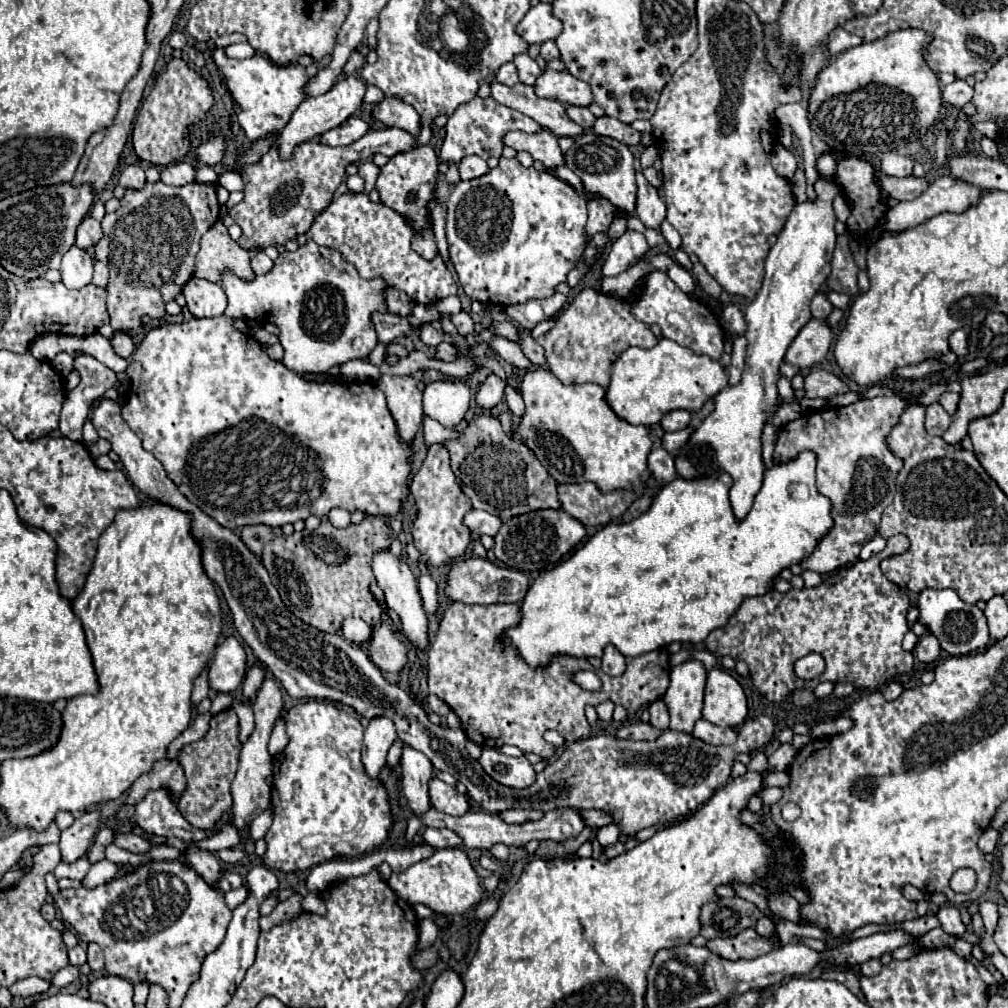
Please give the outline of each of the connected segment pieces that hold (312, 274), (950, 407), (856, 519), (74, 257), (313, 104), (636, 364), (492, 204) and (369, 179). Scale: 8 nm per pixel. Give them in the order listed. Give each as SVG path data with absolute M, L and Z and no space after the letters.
M307 241L295 253L281 253L267 275L247 283L231 271L223 273L221 289L229 305L225 315L235 319L253 319L279 327L279 339L285 349L283 365L297 373L327 373L349 359L361 359L379 343L371 323L373 311L385 311L385 281L361 279L337 251Z
M945 391L945 393L941 395L939 403L943 405L943 409L945 409L949 415L953 415L953 413L957 411L957 405L959 405L959 395L953 393L953 391Z
M875 397L847 407L809 411L781 427L773 461L789 461L805 449L815 451L817 489L833 503L835 525L817 549L801 563L803 571L831 573L841 565L855 563L861 547L875 537L881 515L889 501L893 501L895 477L901 471L901 459L889 453L885 441L905 409L907 401L901 397Z
M73 245L61 261L61 281L67 289L81 289L91 283L93 277L93 259L85 249Z
M345 77L341 81L337 81L327 93L323 95L317 95L317 97L307 97L299 107L297 111L293 113L291 121L287 123L287 127L279 133L279 151L281 151L281 157L283 159L289 159L295 145L307 141L307 139L313 139L313 137L319 137L321 133L325 133L327 129L331 127L337 127L341 125L345 119L349 119L355 111L361 109L363 105L363 97L365 97L365 83L359 79L359 77Z
M659 339L651 349L631 347L611 365L611 381L605 389L605 401L613 413L631 425L655 425L673 409L699 411L713 393L727 385L727 371L719 361L695 355L671 339Z
M501 157L495 169L489 169L489 173L477 179L461 181L449 195L445 227L449 257L455 265L463 291L472 301L506 307L529 299L545 299L555 293L559 283L567 281L567 273L579 261L579 255L585 249L585 221L587 199L567 181L555 177L551 171L523 167L515 157Z
M367 161L367 163L359 165L359 175L365 179L365 193L369 193L375 187L377 173L379 173L379 167L373 161Z

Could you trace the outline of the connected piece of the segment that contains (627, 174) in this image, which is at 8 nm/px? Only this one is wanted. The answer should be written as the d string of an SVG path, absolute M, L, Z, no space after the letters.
M585 131L583 135L575 137L575 145L565 153L565 163L575 175L579 175L583 179L585 189L589 193L609 199L615 207L627 211L629 215L635 211L635 199L637 199L635 169L633 169L631 151L625 143Z

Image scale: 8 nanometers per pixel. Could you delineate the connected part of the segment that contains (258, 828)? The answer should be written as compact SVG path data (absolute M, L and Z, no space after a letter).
M269 807L269 809L265 809L259 817L255 817L255 819L253 819L253 823L251 823L251 827L249 827L249 829L251 829L249 839L253 839L253 841L261 839L261 837L267 833L267 829L269 829L271 821L273 821L273 809Z

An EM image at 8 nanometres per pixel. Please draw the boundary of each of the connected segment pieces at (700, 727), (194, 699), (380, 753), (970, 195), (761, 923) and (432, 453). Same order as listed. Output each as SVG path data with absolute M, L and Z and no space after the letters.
M699 719L695 723L695 729L691 733L693 737L709 743L709 745L733 745L733 741L737 741L737 733L731 727L719 727L713 725L705 719Z
M203 671L197 677L197 681L195 681L195 689L193 689L193 695L191 695L191 703L197 707L207 697L207 691L209 691L209 683L207 683L207 673Z
M373 717L367 723L365 739L363 739L363 753L361 753L367 775L371 777L379 775L381 767L385 765L387 751L395 739L397 739L397 731L395 731L393 721L389 721L389 717Z
M951 175L937 177L937 179L929 185L929 189L927 189L923 195L919 195L919 197L913 199L913 201L901 201L901 203L897 203L893 209L889 209L881 231L901 233L901 231L907 231L907 229L911 229L911 227L917 227L917 225L929 221L931 217L935 217L935 215L939 215L939 213L943 213L943 211L963 213L965 209L969 209L971 205L975 205L981 195L983 195L983 189L973 187L973 185L965 183L965 181L957 181L957 179L953 179Z
M763 915L763 917L759 917L759 921L755 925L755 931L759 935L763 935L763 937L771 937L775 933L775 925L773 925L773 921L767 915Z
M435 443L429 447L427 457L421 469L415 473L409 489L417 505L417 517L413 519L411 535L413 535L415 547L421 553L421 563L431 567L443 567L463 557L473 541L469 527L463 523L463 515L469 513L473 507L469 497L461 491L461 485L455 479L449 451L445 449L445 445Z

